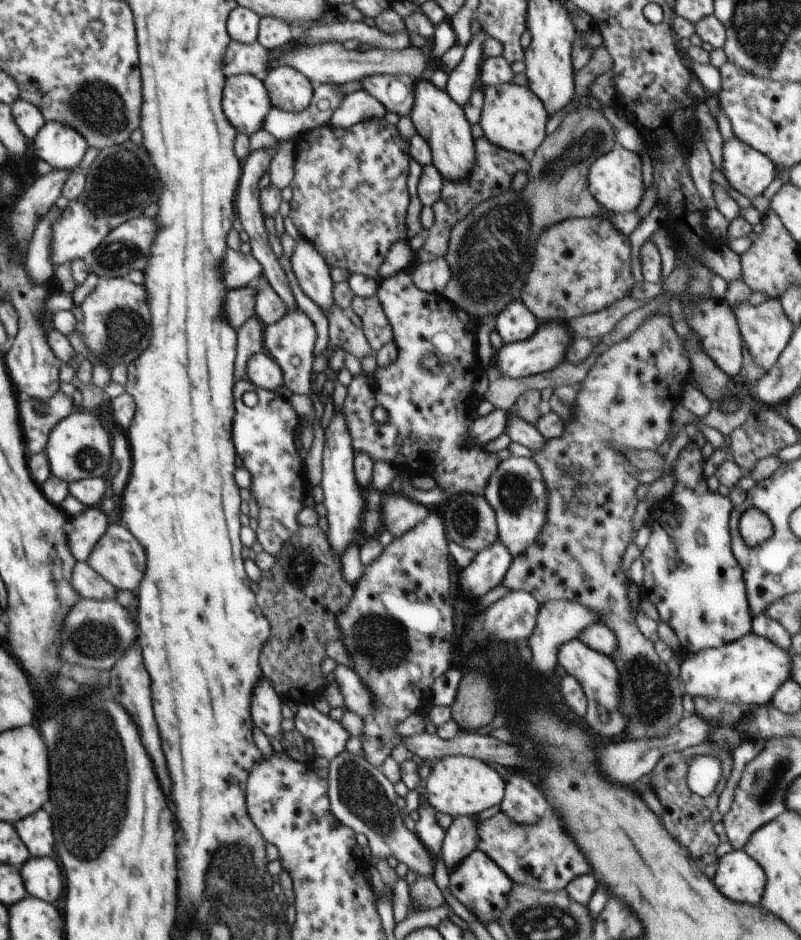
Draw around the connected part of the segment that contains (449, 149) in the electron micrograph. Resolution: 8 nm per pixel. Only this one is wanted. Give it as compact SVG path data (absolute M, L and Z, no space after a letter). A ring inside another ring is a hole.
M417 80L415 101L410 120L417 133L426 140L431 148L432 164L446 181L466 181L477 160L475 140L470 130L471 124L466 118L463 107L456 104L447 91L436 88L431 81Z

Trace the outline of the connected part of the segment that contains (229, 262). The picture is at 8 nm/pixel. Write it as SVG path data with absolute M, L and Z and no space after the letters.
M226 250L222 258L222 280L226 288L241 288L255 285L260 275L263 275L262 266L251 254Z

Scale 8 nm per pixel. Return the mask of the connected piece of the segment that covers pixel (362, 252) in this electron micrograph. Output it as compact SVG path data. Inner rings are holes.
M385 119L363 120L344 130L326 124L303 133L296 140L295 159L289 218L300 236L314 244L330 269L341 268L380 281L379 269L392 244L408 240L405 226L410 204L408 140L402 138L397 125Z

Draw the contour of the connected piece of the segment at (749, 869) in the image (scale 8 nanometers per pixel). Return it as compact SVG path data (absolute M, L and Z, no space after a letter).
M736 850L719 858L714 884L734 902L760 904L767 882L764 870L746 852Z

